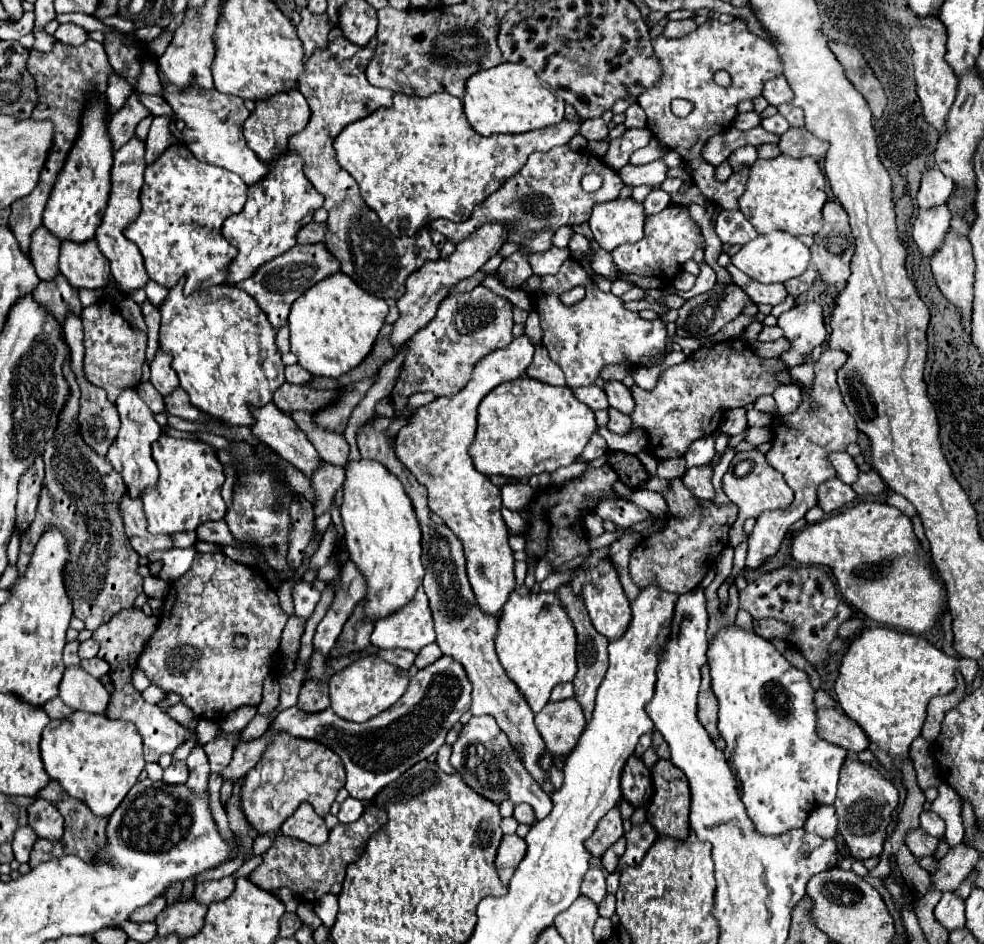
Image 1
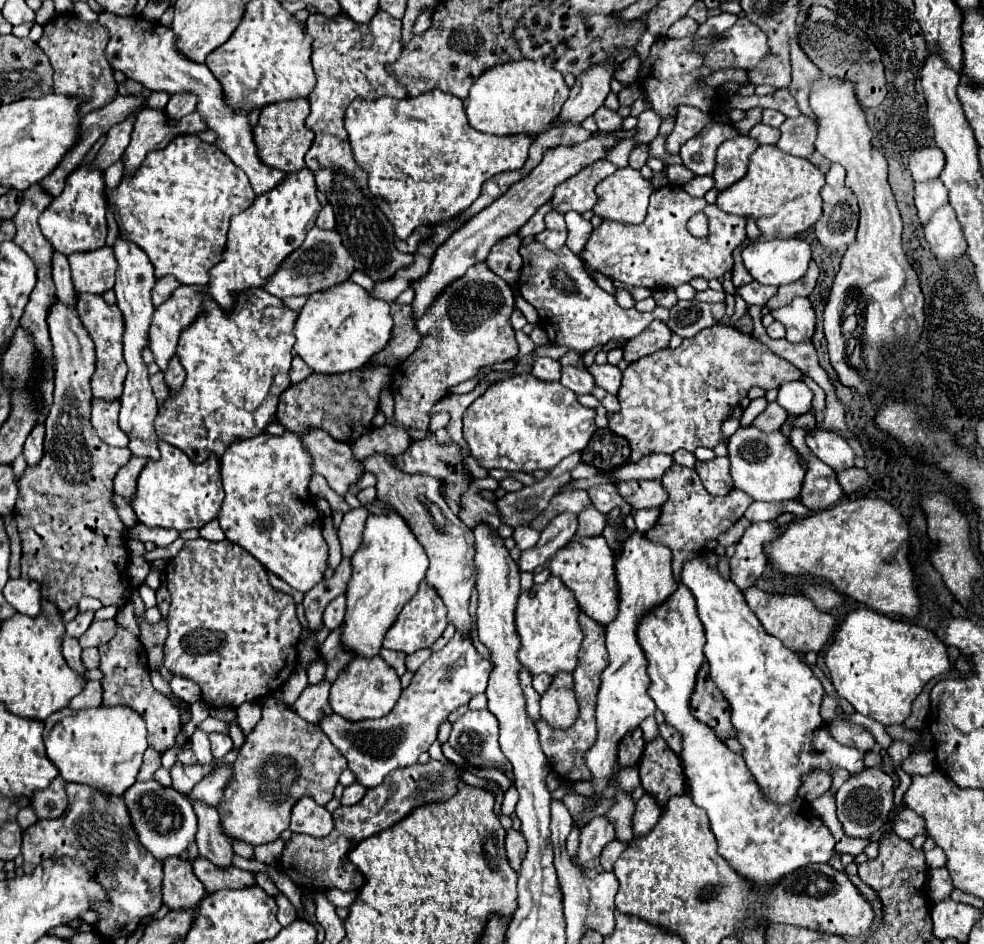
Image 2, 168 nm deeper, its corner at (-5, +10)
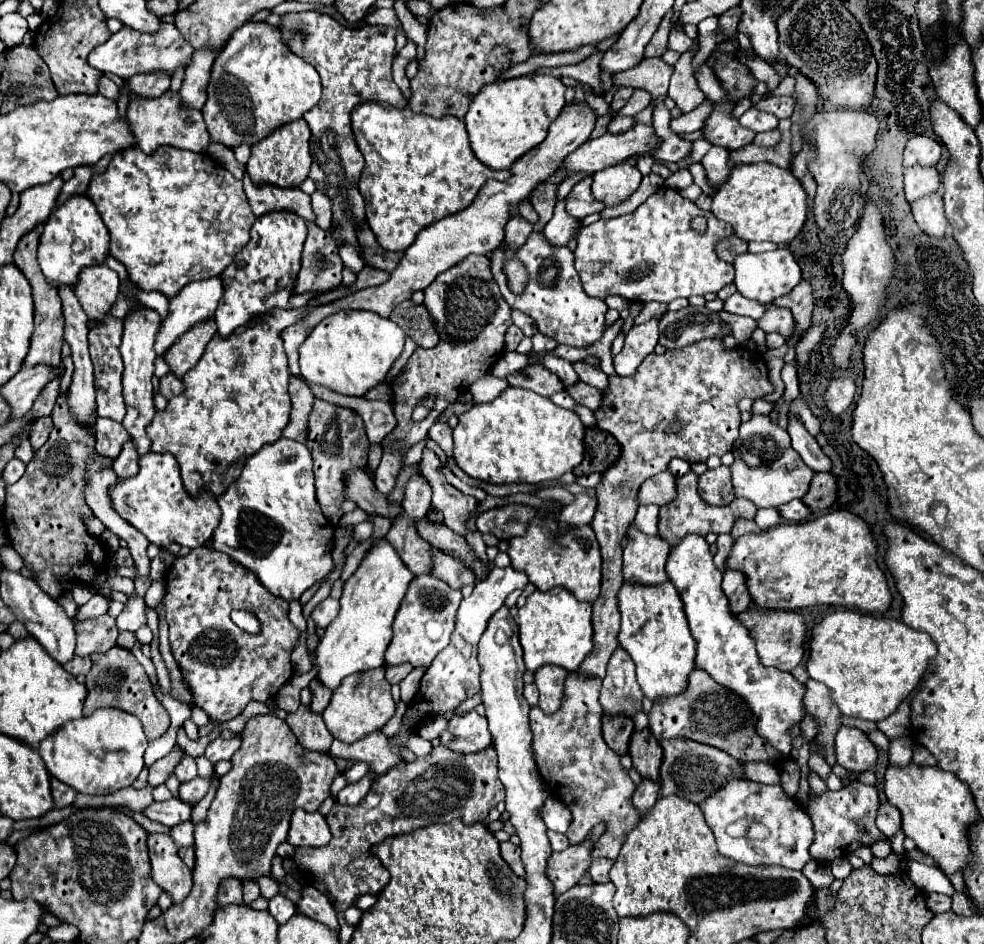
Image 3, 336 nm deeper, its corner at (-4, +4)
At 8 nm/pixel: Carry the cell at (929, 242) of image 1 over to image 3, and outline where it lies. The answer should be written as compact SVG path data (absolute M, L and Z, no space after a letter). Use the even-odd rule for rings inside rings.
M911 167L903 171L905 197L909 203L915 199L939 191L939 173L935 167Z

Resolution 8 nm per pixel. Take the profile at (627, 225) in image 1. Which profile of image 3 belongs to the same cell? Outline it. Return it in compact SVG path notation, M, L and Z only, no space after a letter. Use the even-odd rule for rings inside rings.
M617 163L593 175L591 191L595 199L603 201L607 207L613 207L619 201L627 199L635 191L635 187L639 187L641 177L643 175L637 167L629 163Z

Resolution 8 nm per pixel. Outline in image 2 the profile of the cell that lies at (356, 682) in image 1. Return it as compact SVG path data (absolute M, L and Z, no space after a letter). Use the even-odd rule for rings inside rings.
M354 657L350 665L344 667L344 671L336 677L330 689L330 705L332 711L350 719L350 721L362 721L362 719L376 719L384 717L398 701L400 697L400 677L396 671L380 657Z

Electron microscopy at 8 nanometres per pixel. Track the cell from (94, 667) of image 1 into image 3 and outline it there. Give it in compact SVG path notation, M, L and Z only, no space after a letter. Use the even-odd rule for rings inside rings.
M73 657L71 659L71 663L65 663L63 665L63 669L67 671L67 673L71 673L71 675L79 675L79 673L83 673L83 675L87 675L89 673L89 669L91 669L91 659L89 657Z

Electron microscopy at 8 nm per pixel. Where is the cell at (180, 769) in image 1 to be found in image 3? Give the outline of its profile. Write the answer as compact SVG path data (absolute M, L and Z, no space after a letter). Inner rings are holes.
M195 777L193 781L187 781L187 783L181 783L181 789L179 789L179 799L183 799L183 803L199 803L207 789L211 785L211 779L201 779L201 777Z

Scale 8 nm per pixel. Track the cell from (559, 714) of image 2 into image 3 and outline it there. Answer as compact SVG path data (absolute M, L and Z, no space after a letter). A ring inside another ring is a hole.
M547 665L535 671L535 685L539 689L539 707L545 713L555 713L563 701L563 683L567 679L567 671L563 667Z

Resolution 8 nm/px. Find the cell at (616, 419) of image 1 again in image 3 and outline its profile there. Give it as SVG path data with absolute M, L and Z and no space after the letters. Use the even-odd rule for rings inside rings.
M583 381L575 383L575 387L567 387L567 393L571 395L571 399L575 399L575 403L585 405L591 411L599 409L599 405L601 405L601 391Z

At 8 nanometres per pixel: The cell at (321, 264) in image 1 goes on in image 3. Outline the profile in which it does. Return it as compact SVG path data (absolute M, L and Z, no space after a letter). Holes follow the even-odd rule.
M315 223L307 225L309 233L303 247L301 271L297 277L295 293L305 291L331 291L341 283L343 261L331 231L323 231Z

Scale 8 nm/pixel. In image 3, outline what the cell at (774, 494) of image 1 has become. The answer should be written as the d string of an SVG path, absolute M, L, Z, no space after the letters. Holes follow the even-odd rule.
M753 415L747 423L741 423L739 437L733 443L731 453L735 455L735 463L731 465L735 495L753 501L757 507L779 507L793 499L803 499L809 489L813 471L803 463L803 459L799 459L799 453L793 451L787 431L781 429L769 415Z

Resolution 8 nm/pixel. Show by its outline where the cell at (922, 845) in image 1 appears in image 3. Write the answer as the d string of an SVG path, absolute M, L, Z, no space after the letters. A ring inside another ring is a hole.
M879 803L879 811L877 811L877 827L883 835L893 837L899 829L901 829L901 813L895 805L891 803Z

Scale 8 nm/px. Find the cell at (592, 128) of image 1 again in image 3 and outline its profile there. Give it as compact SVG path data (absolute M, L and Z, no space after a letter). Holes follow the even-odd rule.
M619 115L619 117L615 117L615 119L609 123L609 133L619 135L619 133L629 131L631 127L635 127L635 119L633 119L633 117L623 117L623 115Z

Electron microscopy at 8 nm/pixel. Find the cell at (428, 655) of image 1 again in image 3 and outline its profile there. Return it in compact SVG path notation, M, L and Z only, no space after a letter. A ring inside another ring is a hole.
M403 663L403 665L395 665L395 667L385 667L385 677L391 685L395 683L401 683L409 673L411 673L411 665L409 663Z

